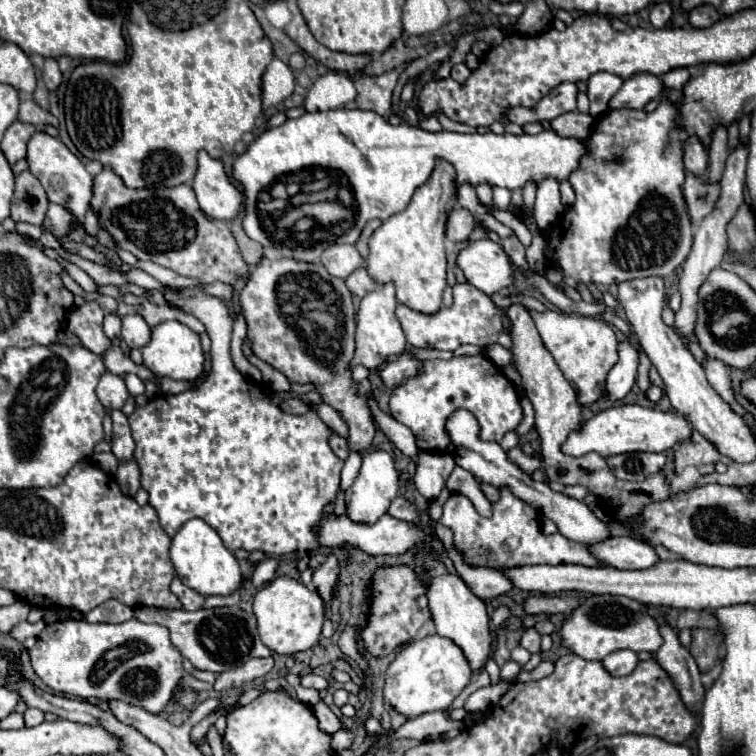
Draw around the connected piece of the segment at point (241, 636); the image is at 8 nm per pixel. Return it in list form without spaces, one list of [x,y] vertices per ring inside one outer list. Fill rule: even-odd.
[[[225,606],[225,608],[211,608],[211,610],[167,610],[167,608],[135,608],[135,618],[141,622],[155,622],[163,624],[171,632],[171,642],[179,648],[183,658],[187,658],[195,668],[209,670],[213,674],[221,674],[243,666],[251,658],[271,656],[271,650],[261,642],[255,618],[243,612],[239,606]]]

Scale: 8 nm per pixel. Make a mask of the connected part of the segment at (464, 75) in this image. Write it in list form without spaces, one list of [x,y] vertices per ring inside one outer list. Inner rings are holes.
[[[463,62],[455,64],[455,66],[453,66],[453,70],[451,70],[451,78],[453,78],[455,82],[459,82],[459,84],[463,84],[469,76],[471,76],[471,70],[469,70]]]

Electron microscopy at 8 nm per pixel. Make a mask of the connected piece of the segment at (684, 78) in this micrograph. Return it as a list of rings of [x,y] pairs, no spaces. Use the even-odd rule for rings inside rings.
[[[681,68],[681,70],[669,70],[669,74],[665,74],[663,76],[663,84],[667,86],[667,88],[677,88],[677,90],[681,90],[687,82],[689,82],[689,72],[687,72],[687,68]]]

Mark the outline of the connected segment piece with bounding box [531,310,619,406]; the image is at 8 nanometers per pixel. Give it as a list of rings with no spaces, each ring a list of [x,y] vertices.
[[[555,310],[531,312],[545,348],[553,354],[563,376],[577,392],[577,404],[587,406],[605,396],[605,376],[617,362],[617,336],[601,318],[571,316]]]

